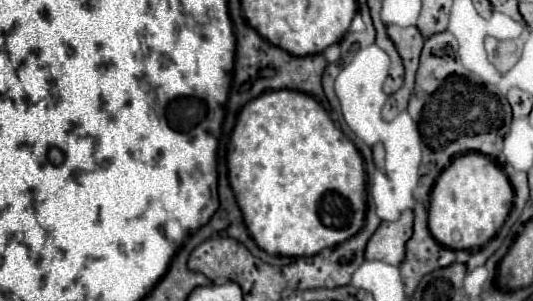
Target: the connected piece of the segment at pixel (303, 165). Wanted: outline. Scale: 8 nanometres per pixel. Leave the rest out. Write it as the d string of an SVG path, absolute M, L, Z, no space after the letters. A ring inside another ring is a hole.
M270 90L260 94L260 98L250 100L238 114L236 126L232 130L232 140L230 140L230 152L228 152L228 178L230 178L230 186L236 194L236 202L244 214L244 222L246 228L250 232L250 236L256 240L256 244L266 250L268 254L280 254L280 256L314 256L318 252L322 252L324 248L332 248L342 244L344 240L352 238L354 234L358 234L358 230L364 224L364 216L366 216L366 172L364 172L364 162L360 152L356 150L356 146L334 126L332 118L328 116L328 112L308 94L296 92L296 90Z

